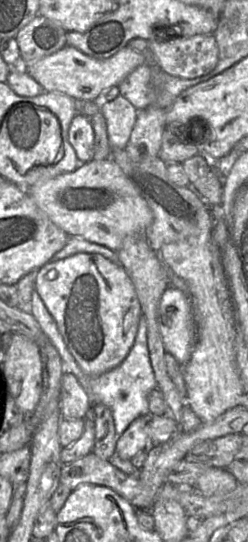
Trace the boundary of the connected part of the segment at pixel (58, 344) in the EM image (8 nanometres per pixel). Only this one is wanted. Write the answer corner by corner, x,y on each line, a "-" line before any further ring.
35,289
32,292
30,313
38,321
43,333
50,339
56,348
65,370
71,372
77,377
81,385
89,394
92,403
102,403
110,408
114,419
115,431
118,436
121,436
135,419
140,416
146,416
150,414
148,395
152,390
157,388
157,383
151,365
148,349
148,326
143,315
141,316
138,325
138,331
134,344
122,363
99,376
89,376
81,370
73,355
70,353
57,328
55,320
45,307
41,297

